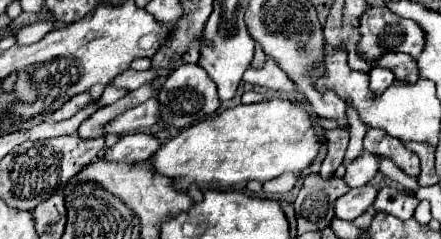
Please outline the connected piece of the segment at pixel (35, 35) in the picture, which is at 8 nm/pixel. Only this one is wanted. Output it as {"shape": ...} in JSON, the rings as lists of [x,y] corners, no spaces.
{"shape":[[[52,20],[40,21],[32,25],[24,26],[16,34],[17,42],[28,45],[41,40],[54,27]]]}

